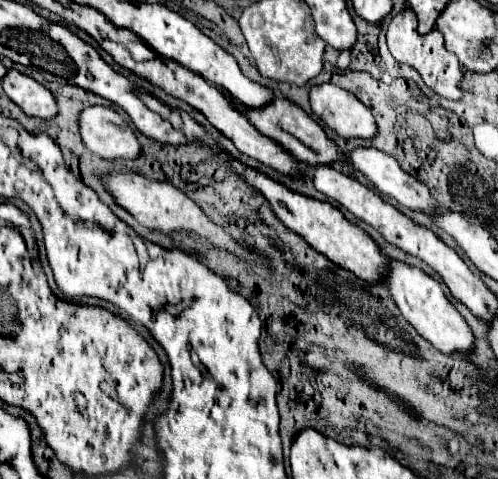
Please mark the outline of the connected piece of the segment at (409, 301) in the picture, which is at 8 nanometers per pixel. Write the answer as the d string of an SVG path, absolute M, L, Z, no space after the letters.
M390 259L390 265L392 265L392 271L390 271L390 277L386 279L386 287L388 287L390 295L394 297L398 309L402 311L404 319L440 353L444 353L444 355L458 353L458 355L470 357L476 349L474 333L472 333L470 325L464 321L464 317L458 313L458 309L446 299L440 283L436 283L422 269L404 265L400 261Z

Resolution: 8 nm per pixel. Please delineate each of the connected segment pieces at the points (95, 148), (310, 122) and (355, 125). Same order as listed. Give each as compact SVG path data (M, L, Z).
M86 107L80 113L80 135L84 145L102 159L136 159L142 155L138 137L114 107Z
M278 97L272 105L268 105L268 109L240 109L240 111L244 111L244 117L248 117L248 121L252 121L252 125L256 125L256 129L272 135L276 141L280 141L280 145L284 145L288 151L292 151L292 155L298 161L302 161L310 167L318 167L318 165L334 167L336 163L340 167L352 167L348 155L340 149L340 145L336 145L332 139L328 139L324 129L292 101Z
M334 83L314 85L310 91L310 105L312 111L340 137L374 139L378 133L370 109L356 95Z

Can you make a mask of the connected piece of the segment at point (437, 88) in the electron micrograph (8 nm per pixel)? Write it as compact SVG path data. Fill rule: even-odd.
M404 9L402 13L398 13L396 17L392 17L386 39L388 39L388 49L392 53L392 57L398 63L408 63L410 67L414 67L422 81L438 95L446 97L446 99L462 99L462 91L460 91L460 83L462 83L462 67L458 63L458 57L450 51L446 51L444 47L444 37L438 29L432 29L428 35L418 35L416 31L416 15L412 9Z

